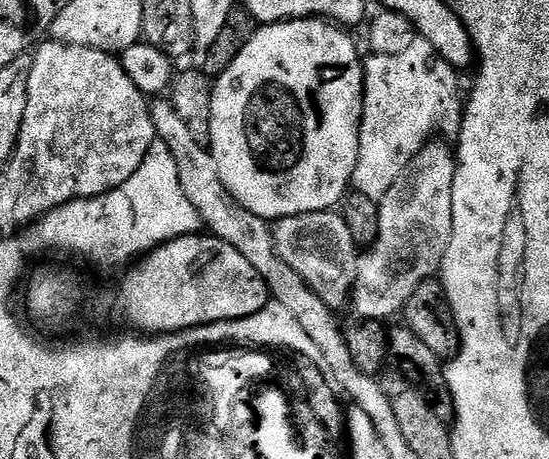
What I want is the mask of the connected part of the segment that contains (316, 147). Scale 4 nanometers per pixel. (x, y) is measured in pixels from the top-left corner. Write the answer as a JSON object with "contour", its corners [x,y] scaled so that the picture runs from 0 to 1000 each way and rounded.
{"contour":[[[587,39],[557,44],[514,44],[510,52],[481,52],[466,59],[466,70],[450,87],[450,98],[421,131],[421,142],[390,176],[388,257],[384,259],[384,342],[395,353],[395,379],[403,379],[403,397],[410,397],[410,414],[446,458],[468,466],[477,479],[506,484],[521,471],[592,462],[608,455],[623,438],[641,407],[639,381],[650,362],[654,333],[654,285],[661,264],[661,144],[663,124],[654,124],[654,105],[638,78],[630,59]]]}

